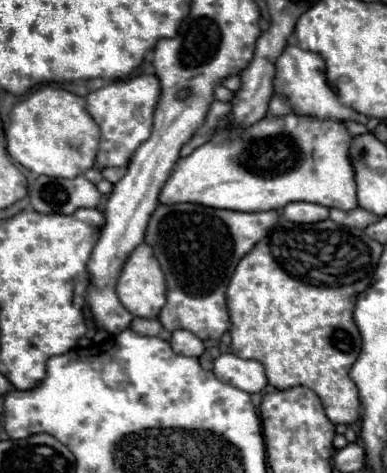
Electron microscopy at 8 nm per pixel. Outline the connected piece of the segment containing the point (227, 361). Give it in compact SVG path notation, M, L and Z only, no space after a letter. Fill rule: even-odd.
M229 352L221 354L213 364L213 374L221 382L231 384L247 394L257 394L267 386L263 364L259 364L257 360L243 360Z

